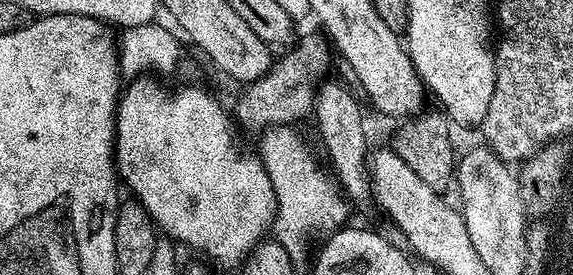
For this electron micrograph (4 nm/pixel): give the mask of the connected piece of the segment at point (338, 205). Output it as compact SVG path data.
M275 127L272 128L272 135L273 144L269 147L269 156L266 154L263 159L277 198L277 217L273 221L271 231L283 249L292 257L297 257L304 249L308 235L313 235L316 231L332 233L346 226L348 219L345 218L349 213L345 209L346 200L338 184L330 178L327 171L325 176L324 169L309 152L308 145L293 129Z

